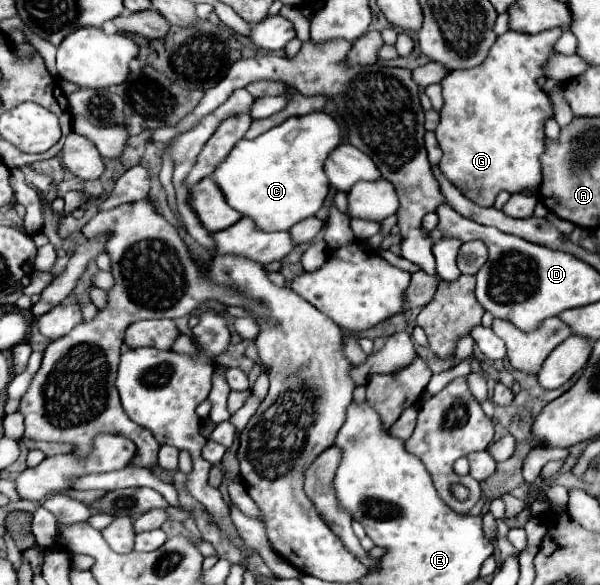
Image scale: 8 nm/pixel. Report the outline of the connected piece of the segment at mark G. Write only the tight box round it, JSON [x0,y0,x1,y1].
[436,27,562,207]

